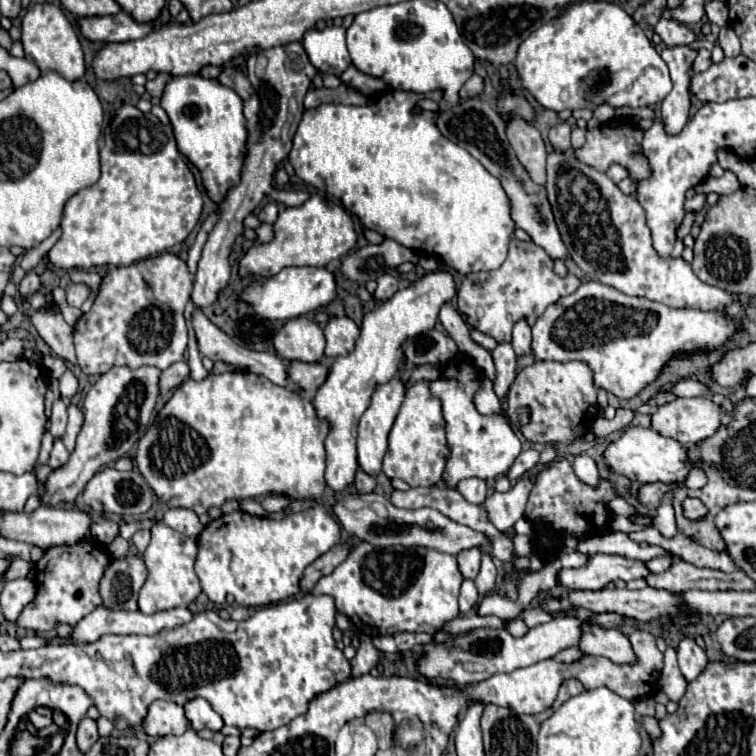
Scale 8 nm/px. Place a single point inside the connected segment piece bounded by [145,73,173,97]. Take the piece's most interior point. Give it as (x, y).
(155, 87)

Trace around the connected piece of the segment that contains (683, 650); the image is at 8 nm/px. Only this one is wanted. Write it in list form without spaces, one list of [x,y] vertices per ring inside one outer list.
[[[685,637],[681,643],[679,643],[679,649],[677,649],[677,657],[679,657],[679,669],[683,673],[683,677],[687,681],[693,681],[701,675],[701,671],[707,667],[707,655],[705,655],[705,649],[695,645],[695,641],[691,637]]]

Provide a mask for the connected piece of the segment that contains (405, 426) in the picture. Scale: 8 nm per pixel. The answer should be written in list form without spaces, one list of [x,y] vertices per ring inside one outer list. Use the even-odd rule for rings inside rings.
[[[423,379],[421,383],[411,385],[411,389],[405,393],[405,401],[389,433],[389,449],[383,459],[383,473],[389,479],[399,477],[411,487],[433,487],[441,481],[447,453],[449,449],[445,447],[441,403],[429,395],[429,385]]]

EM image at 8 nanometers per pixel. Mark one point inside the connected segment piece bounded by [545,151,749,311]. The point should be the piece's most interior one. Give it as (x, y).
(616, 249)

